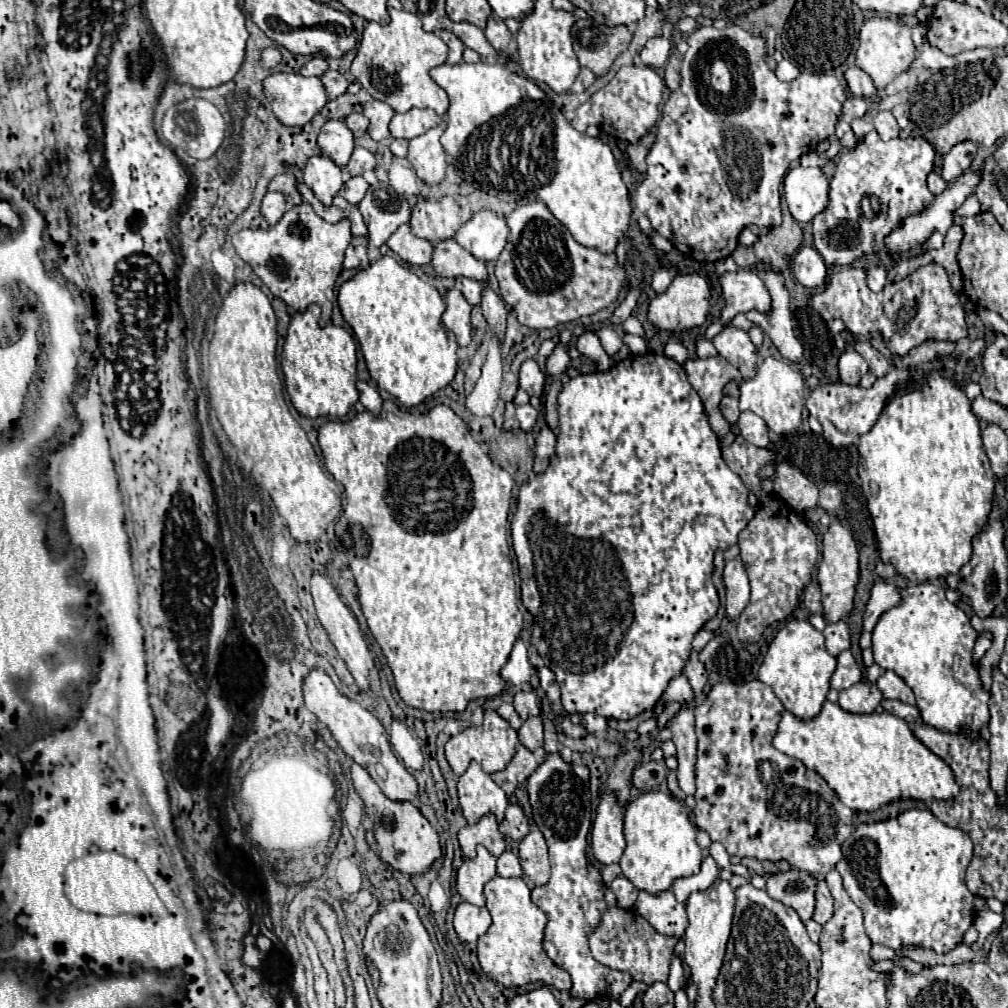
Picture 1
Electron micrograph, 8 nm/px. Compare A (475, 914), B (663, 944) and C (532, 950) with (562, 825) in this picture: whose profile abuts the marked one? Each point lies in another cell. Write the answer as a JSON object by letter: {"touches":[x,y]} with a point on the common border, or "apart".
{"A":"apart","B":{"touches":[598,960]},"C":{"touches":[544,937]}}

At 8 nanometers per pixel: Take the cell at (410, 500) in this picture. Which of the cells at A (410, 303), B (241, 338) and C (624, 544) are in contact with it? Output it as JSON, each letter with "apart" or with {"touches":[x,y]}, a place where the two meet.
{"A":{"touches":[398,402]},"B":{"touches":[331,474]},"C":{"touches":[521,599]}}

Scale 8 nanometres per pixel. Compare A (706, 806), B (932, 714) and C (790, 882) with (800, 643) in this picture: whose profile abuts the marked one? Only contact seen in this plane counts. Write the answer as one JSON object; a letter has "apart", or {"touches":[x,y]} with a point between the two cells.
{"A":{"touches":[772,692]},"B":"apart","C":"apart"}

